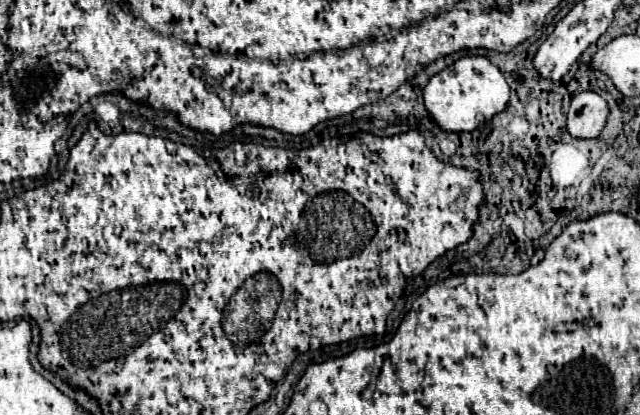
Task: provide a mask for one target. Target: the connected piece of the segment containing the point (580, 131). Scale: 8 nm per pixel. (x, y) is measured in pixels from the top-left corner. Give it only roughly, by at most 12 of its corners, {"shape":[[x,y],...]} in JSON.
{"shape":[[594,91],[572,97],[566,129],[594,139],[608,119],[608,103]]}

